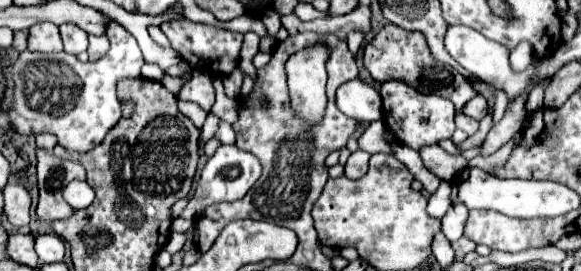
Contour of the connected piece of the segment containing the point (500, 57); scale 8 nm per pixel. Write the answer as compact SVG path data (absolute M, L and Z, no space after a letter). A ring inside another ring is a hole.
M454 25L454 27L448 27L446 31L446 39L444 39L444 47L446 51L472 75L476 75L480 81L484 83L490 83L494 87L500 87L508 93L508 99L520 95L528 83L528 79L532 77L534 69L536 69L536 63L540 59L532 59L532 65L524 71L524 73L514 73L510 63L508 63L508 49L502 47L500 43L496 41L490 41L486 39L484 35L480 35L476 29L470 29L470 27L464 27L464 25Z

